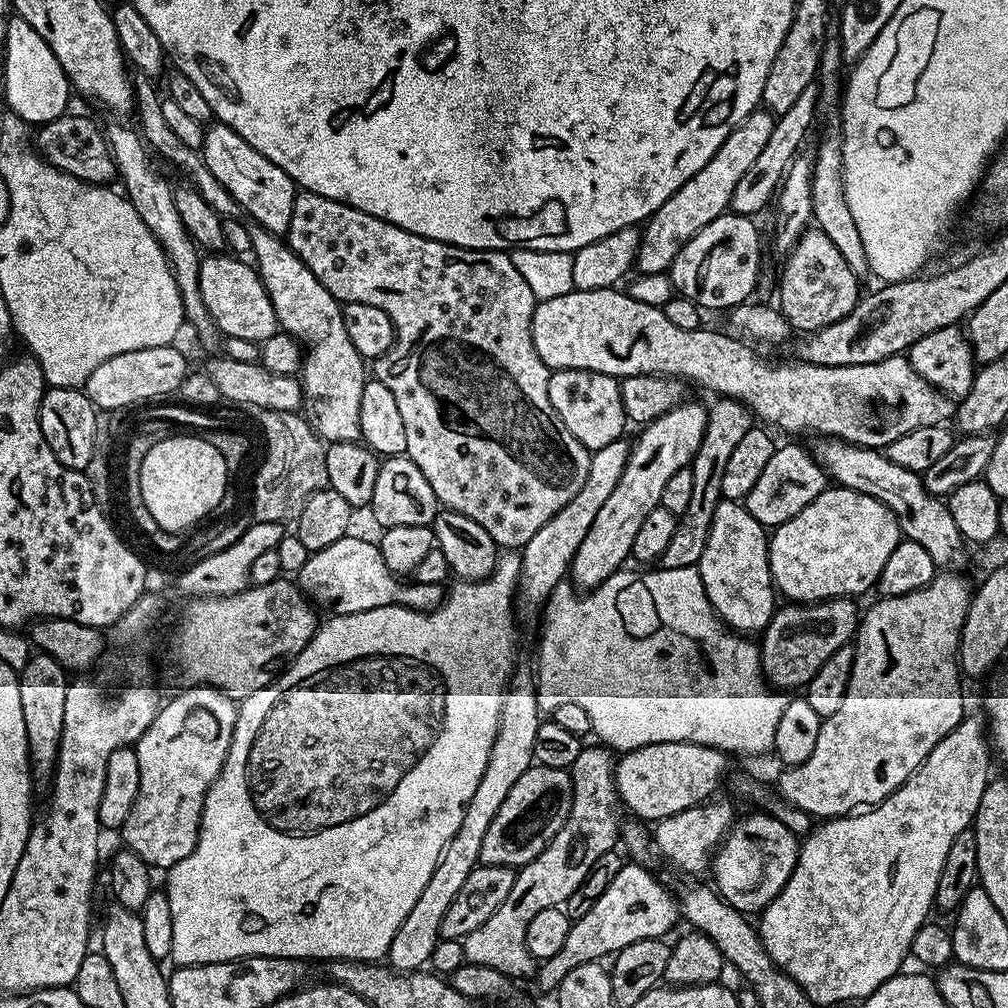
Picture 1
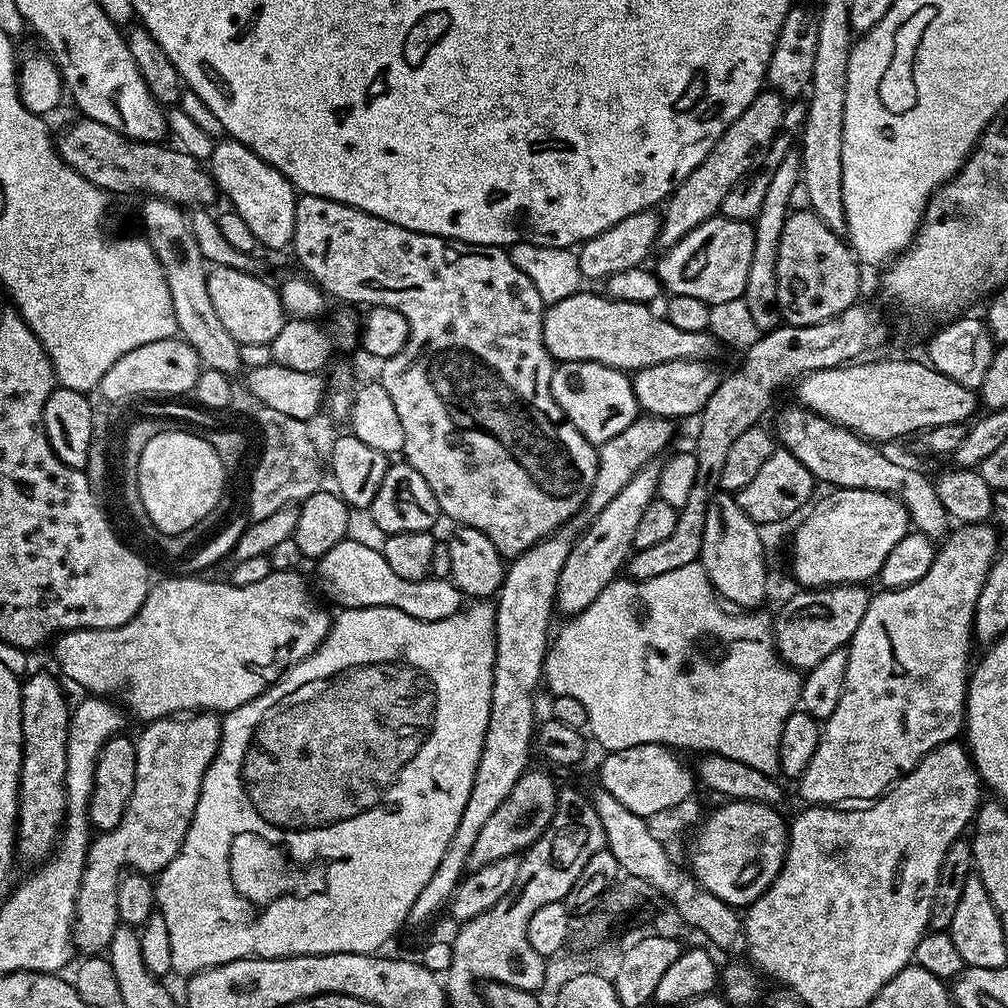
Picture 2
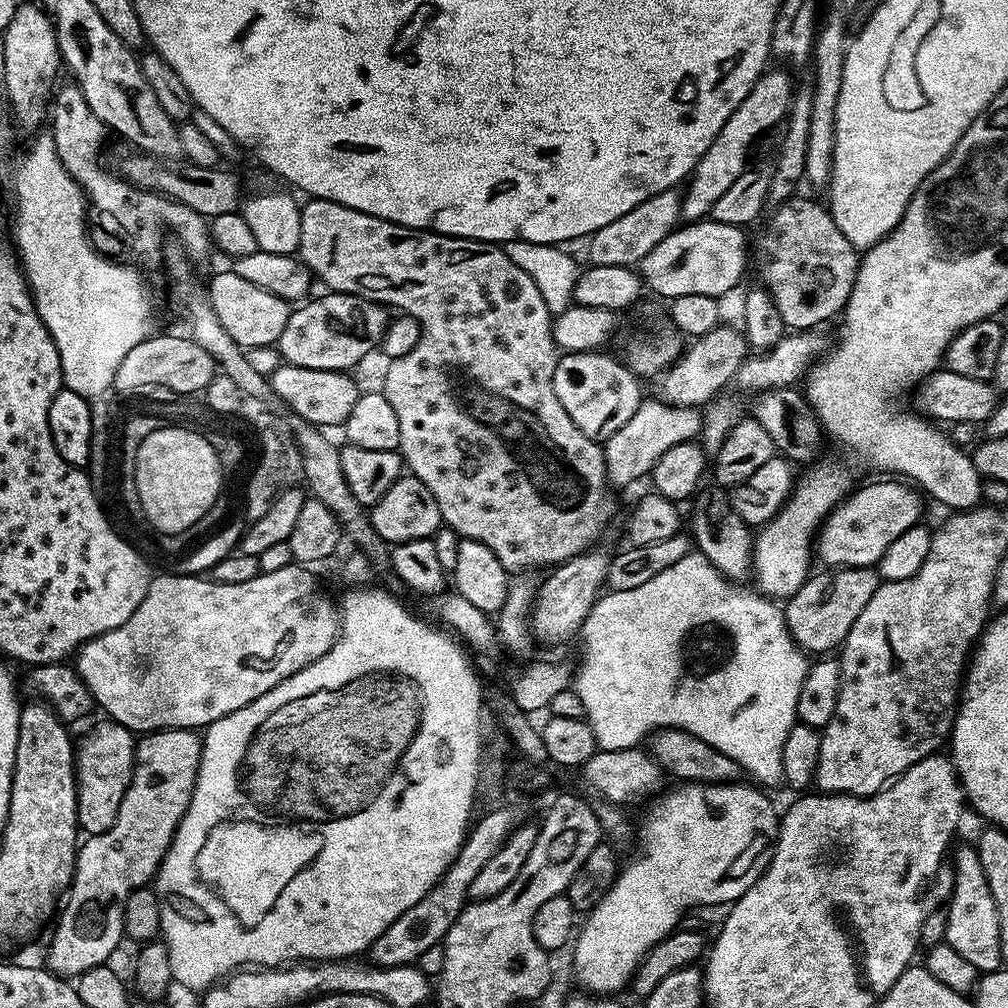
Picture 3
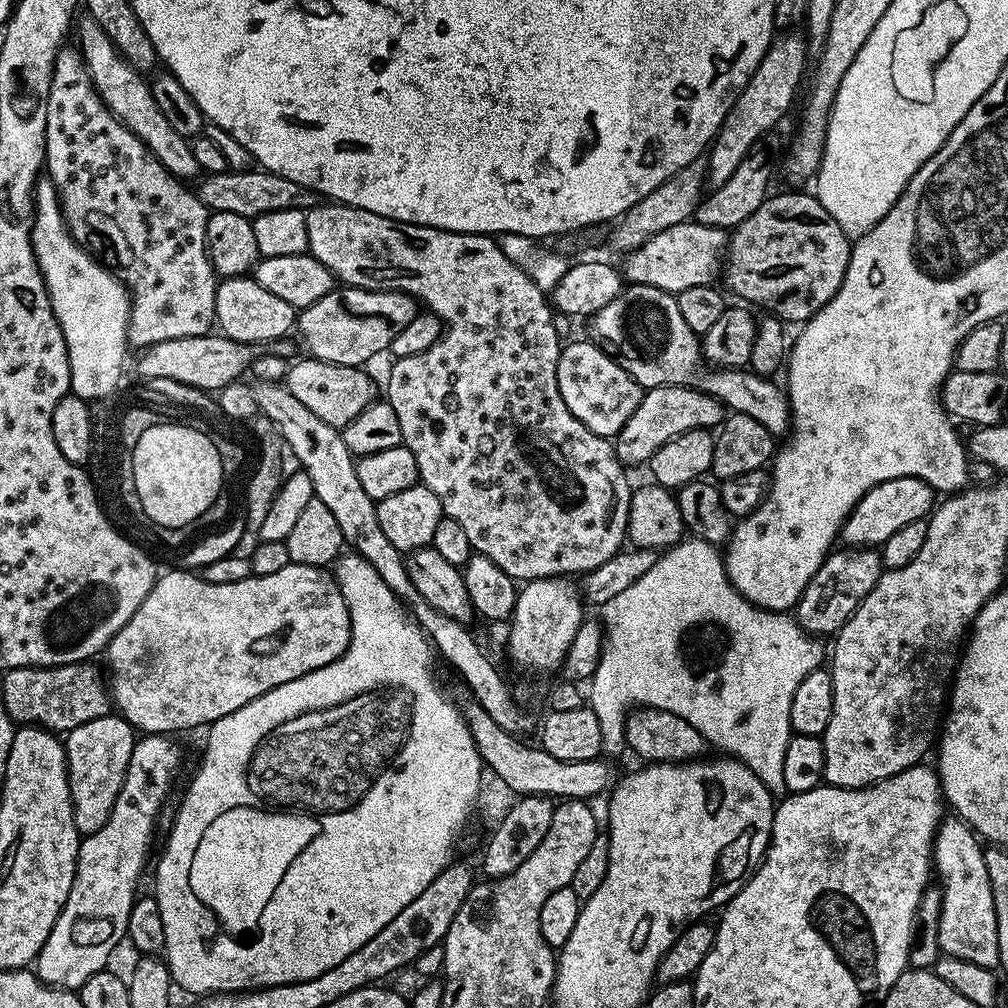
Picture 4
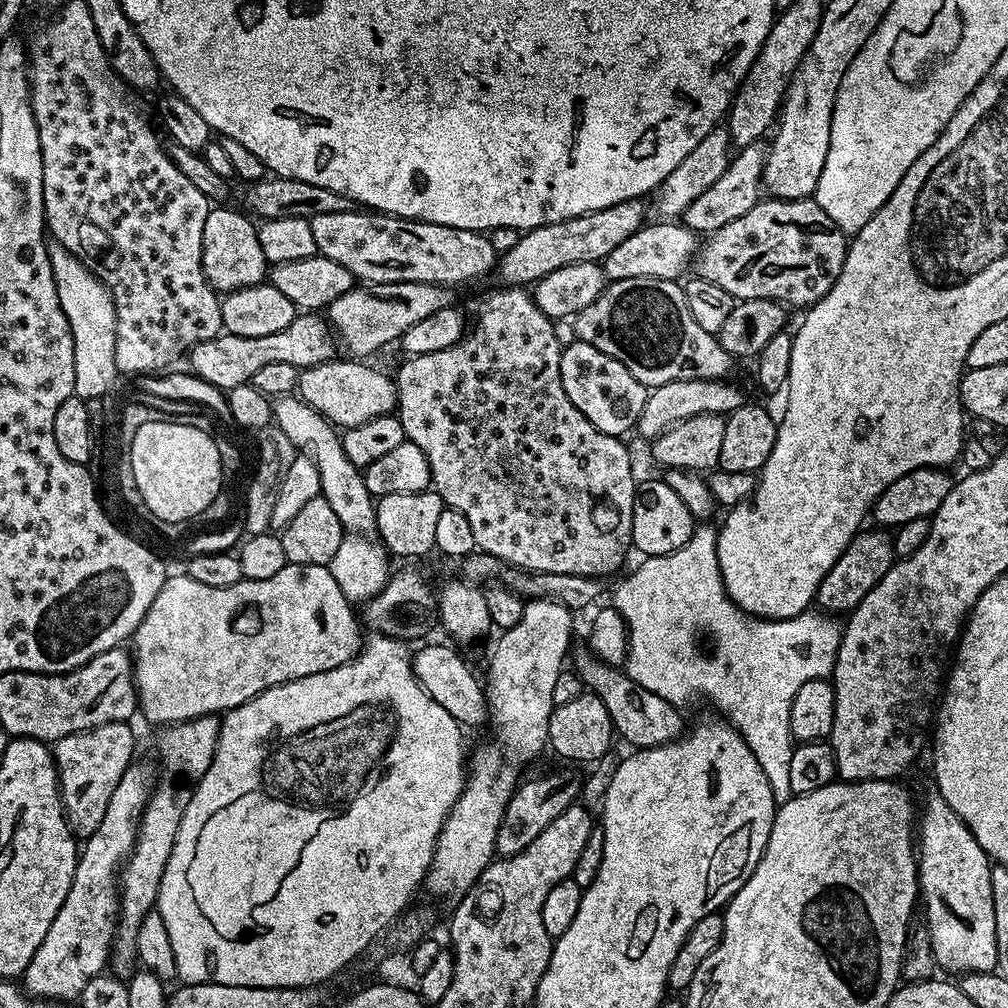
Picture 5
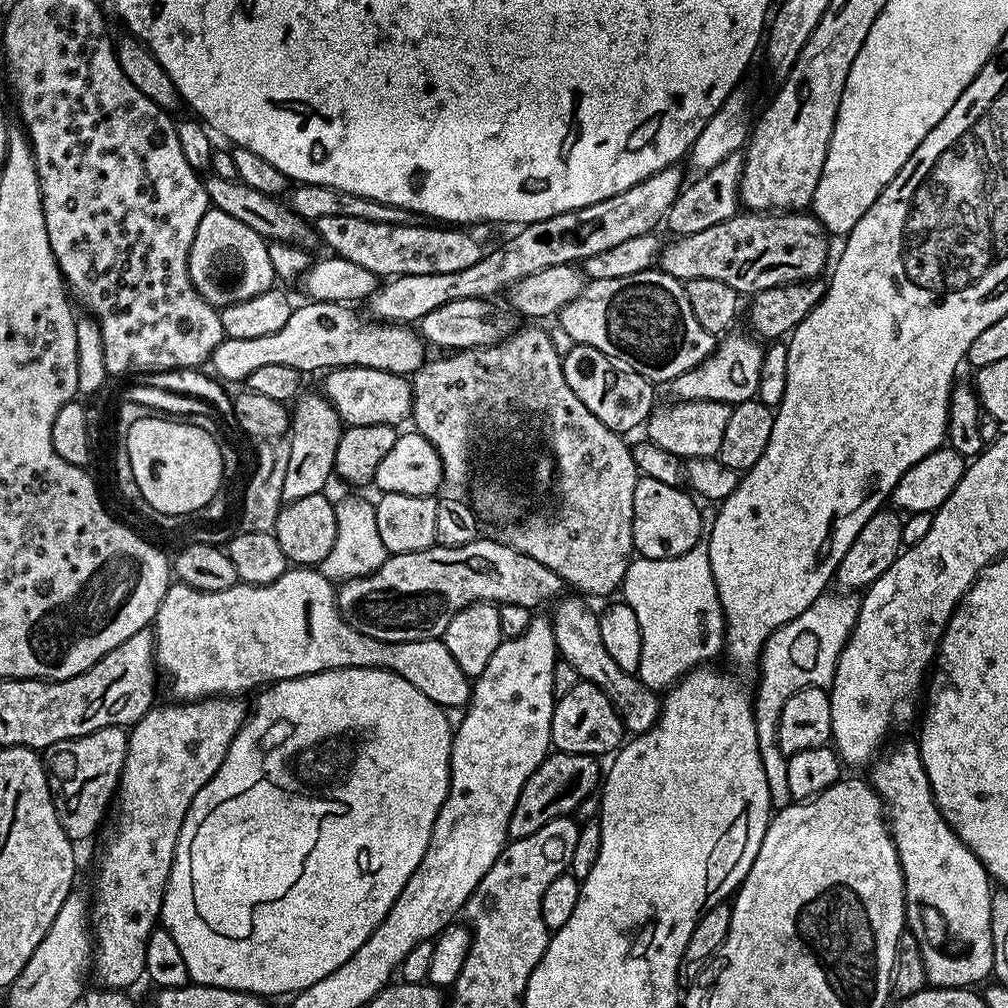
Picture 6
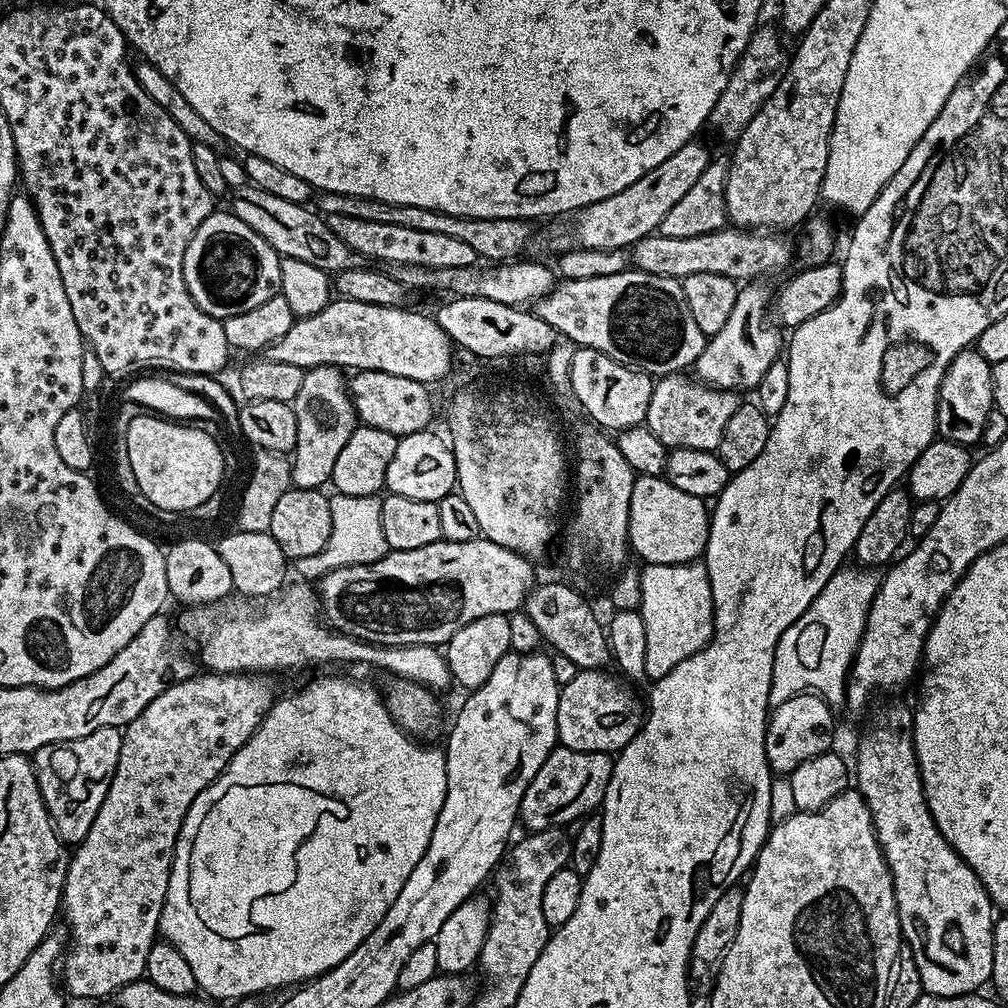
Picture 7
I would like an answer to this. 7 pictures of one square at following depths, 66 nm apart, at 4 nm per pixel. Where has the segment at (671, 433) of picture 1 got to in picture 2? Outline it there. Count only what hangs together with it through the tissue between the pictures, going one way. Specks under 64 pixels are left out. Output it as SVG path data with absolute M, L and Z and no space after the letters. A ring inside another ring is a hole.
M655 463L647 464L626 486L622 486L621 492L606 505L602 514L591 517L587 528L581 532L576 545L570 550L570 558L566 558L566 566L562 566L562 578L558 578L558 590L556 591L556 608L564 611L565 617L571 618L577 612L586 610L606 586L621 575L622 569L627 565L629 556L634 549L634 533L638 522L650 506L650 502L657 499L656 487L660 469Z

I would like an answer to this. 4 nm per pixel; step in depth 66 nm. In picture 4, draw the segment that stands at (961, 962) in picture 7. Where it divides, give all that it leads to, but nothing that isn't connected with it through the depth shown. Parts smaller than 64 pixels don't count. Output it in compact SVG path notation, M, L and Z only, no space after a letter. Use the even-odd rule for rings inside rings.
M948 814L941 819L940 826L936 829L936 838L932 841L932 863L935 875L940 875L938 887L942 894L942 918L938 930L941 953L954 958L966 958L966 962L978 962L978 966L999 969L1000 951L998 950L996 907L994 894L990 890L990 874L986 874L984 848L976 833L959 816Z

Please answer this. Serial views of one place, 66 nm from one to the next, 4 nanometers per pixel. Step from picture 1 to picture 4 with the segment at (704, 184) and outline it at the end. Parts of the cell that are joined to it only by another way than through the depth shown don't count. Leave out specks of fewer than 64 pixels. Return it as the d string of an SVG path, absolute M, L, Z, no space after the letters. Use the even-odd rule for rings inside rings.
M780 34L773 39L762 62L758 62L754 74L750 74L750 82L746 82L734 106L730 106L722 126L716 131L716 136L706 152L708 161L706 184L709 189L726 183L730 174L734 174L738 166L742 166L749 152L763 141L760 139L791 110L792 103L796 100L796 91L800 88L800 79L804 76L804 62L808 62L810 58L805 37L800 34L792 35L796 34Z

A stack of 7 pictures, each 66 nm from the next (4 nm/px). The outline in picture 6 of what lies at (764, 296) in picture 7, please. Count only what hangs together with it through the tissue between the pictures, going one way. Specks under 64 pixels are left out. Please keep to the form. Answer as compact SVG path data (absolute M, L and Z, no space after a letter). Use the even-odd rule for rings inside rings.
M725 335L713 347L712 355L706 357L701 364L686 370L686 374L678 374L678 378L670 382L670 388L676 395L673 397L677 401L709 400L735 406L757 395L765 349L761 341L751 335L748 335L749 337L732 335Z

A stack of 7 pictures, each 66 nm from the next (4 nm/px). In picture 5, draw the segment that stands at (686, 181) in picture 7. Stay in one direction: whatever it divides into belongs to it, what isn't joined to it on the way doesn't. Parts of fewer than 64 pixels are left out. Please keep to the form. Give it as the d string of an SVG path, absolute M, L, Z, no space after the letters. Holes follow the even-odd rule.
M640 198L623 200L606 210L594 210L562 222L550 222L546 226L527 229L520 235L518 242L514 242L514 246L510 246L510 250L499 253L494 265L494 276L497 276L501 280L499 283L504 286L532 286L543 276L562 266L574 266L578 262L603 261L604 256L610 254L610 250L614 250L614 246L618 246L618 242L626 242L626 238L630 238L630 234L634 234L638 229L644 227L646 223L644 203L645 201ZM390 282L389 284L368 284L354 286L351 291L334 298L326 309L326 319L338 341L349 357L368 358L371 352L384 348L387 344L395 345L401 336L422 322L422 318L434 314L434 310L453 307L453 289L443 284L426 282Z

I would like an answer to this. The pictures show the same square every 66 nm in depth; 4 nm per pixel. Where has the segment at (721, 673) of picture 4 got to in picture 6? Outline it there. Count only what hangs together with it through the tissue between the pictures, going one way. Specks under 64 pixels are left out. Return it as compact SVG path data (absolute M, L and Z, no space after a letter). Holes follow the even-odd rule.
M694 547L678 558L633 559L624 575L623 592L623 603L634 610L634 615L638 617L638 630L642 630L642 658L638 677L648 688L667 690L681 680L684 673L691 672L697 665L707 665L719 652L721 655L725 651L724 611L718 598L707 547ZM825 594L816 599L798 618L784 624L768 639L764 654L760 657L760 689L754 692L756 729L760 739L760 753L766 770L766 782L770 790L773 809L779 810L793 803L790 785L786 779L788 757L776 744L776 727L780 722L782 706L798 690L803 688L827 689L832 683L838 658L852 637L858 618L861 597L856 594Z

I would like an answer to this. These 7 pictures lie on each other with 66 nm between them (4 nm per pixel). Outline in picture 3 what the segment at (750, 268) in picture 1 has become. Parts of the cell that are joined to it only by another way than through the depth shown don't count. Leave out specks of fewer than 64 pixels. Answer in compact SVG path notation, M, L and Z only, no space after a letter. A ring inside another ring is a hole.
M711 218L688 222L677 227L675 232L662 238L662 242L658 242L658 246L654 246L654 250L650 250L650 254L646 254L646 258L638 265L647 291L665 296L665 301L668 302L674 301L680 295L702 294L718 297L725 294L726 290L744 280L744 267L748 264L748 244L744 241L744 234L744 228L723 224Z

